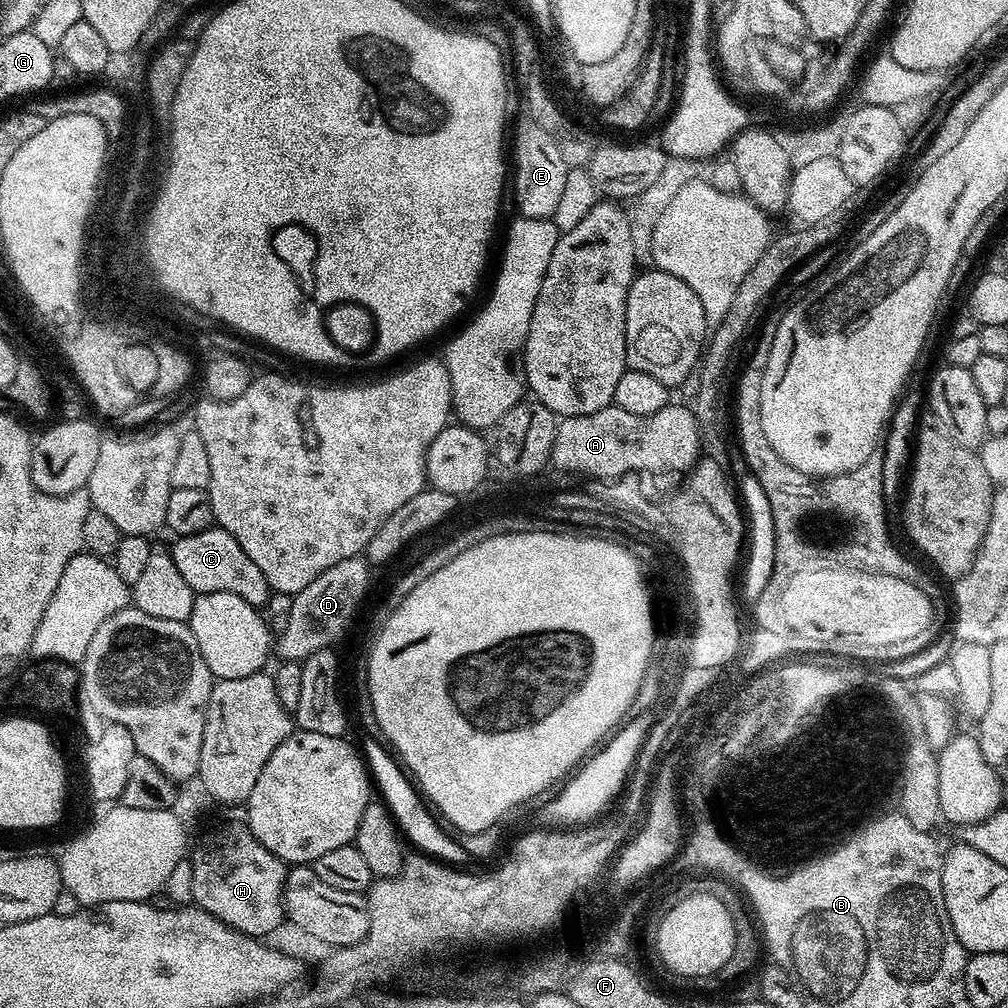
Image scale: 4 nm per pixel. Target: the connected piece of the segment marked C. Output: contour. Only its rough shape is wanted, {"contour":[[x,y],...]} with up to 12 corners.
{"contour":[[222,527],[175,537],[170,563],[196,594],[268,603],[266,574]]}

